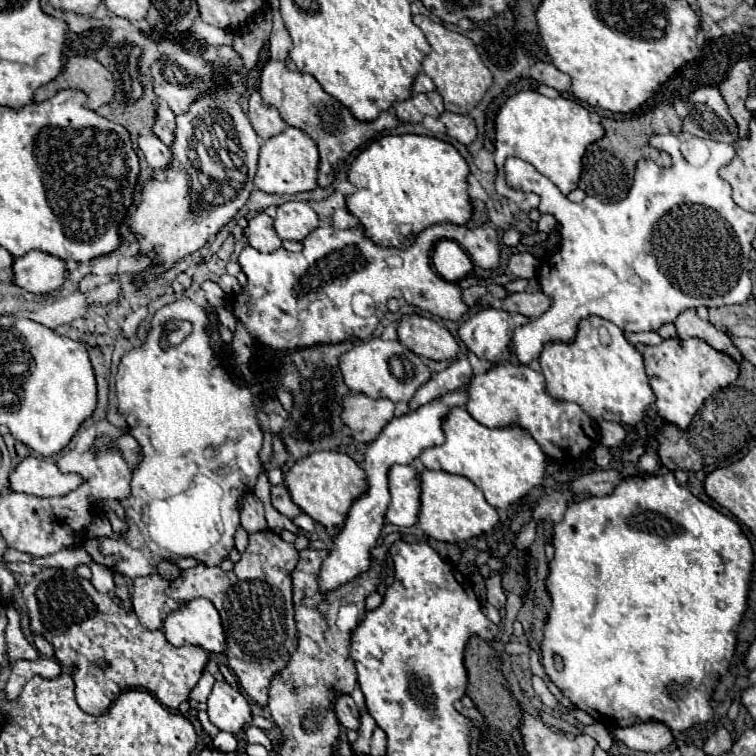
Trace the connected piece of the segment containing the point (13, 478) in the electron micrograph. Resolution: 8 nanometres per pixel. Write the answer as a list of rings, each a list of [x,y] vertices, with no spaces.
[[[28,456],[10,472],[10,490],[32,496],[64,496],[80,486],[76,474],[62,474],[54,462]]]

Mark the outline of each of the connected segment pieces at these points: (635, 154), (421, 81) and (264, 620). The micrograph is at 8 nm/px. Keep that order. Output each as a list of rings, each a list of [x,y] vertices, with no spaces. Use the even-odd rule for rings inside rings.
[[[662,102],[658,104],[654,110],[648,110],[642,116],[636,118],[628,118],[628,138],[626,138],[626,120],[612,120],[612,118],[602,118],[602,128],[604,128],[604,136],[596,142],[592,142],[582,158],[584,170],[582,170],[582,182],[586,184],[586,194],[590,192],[592,196],[606,200],[606,202],[614,202],[614,200],[622,200],[626,196],[626,192],[630,190],[632,184],[632,176],[634,176],[634,166],[640,158],[652,158],[656,164],[664,164],[668,162],[668,154],[658,152],[654,148],[648,148],[646,138],[650,134],[666,134],[670,132],[670,118],[676,118],[674,108],[670,102]]]
[[[420,72],[416,76],[416,80],[414,80],[412,90],[414,90],[414,94],[418,94],[418,92],[432,92],[434,90],[434,82],[424,72]]]
[[[262,530],[262,534],[250,534],[248,548],[232,572],[224,572],[218,566],[208,568],[198,564],[182,570],[180,576],[166,588],[168,598],[176,602],[204,596],[216,606],[226,634],[224,654],[228,658],[228,668],[232,668],[242,690],[260,708],[268,706],[272,678],[286,668],[298,646],[292,604],[292,570],[296,564],[298,550],[294,544],[284,542],[272,530]]]

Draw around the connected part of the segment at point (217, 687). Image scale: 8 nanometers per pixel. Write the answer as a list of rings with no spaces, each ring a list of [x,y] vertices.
[[[216,682],[206,704],[210,722],[230,734],[240,732],[252,718],[250,704],[242,696],[242,692],[234,692],[228,682]]]

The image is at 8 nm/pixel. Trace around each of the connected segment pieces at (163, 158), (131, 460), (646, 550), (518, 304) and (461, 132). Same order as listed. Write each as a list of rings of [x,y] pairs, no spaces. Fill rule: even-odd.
[[[140,134],[138,136],[138,148],[144,152],[144,158],[152,170],[166,168],[168,158],[170,158],[170,150],[154,134]]]
[[[126,434],[126,436],[122,436],[122,438],[114,440],[114,442],[116,442],[118,450],[124,454],[124,460],[128,462],[130,470],[134,472],[136,466],[142,462],[142,454],[140,454],[140,446],[138,446],[138,442],[136,442],[130,434]]]
[[[672,472],[664,474],[664,476],[626,476],[616,488],[612,494],[606,494],[602,496],[600,500],[596,496],[586,496],[582,500],[574,500],[568,504],[568,510],[562,518],[562,522],[556,524],[556,530],[554,530],[554,536],[552,538],[554,545],[554,558],[550,562],[550,574],[546,578],[546,590],[552,598],[552,604],[550,604],[550,610],[548,610],[548,618],[546,618],[546,624],[542,628],[542,642],[540,642],[540,662],[544,666],[544,672],[546,676],[562,690],[562,694],[580,710],[584,710],[586,714],[590,714],[594,720],[598,722],[604,722],[606,726],[610,728],[620,728],[620,726],[632,726],[632,724],[640,724],[640,722],[648,722],[648,720],[656,720],[656,722],[662,722],[666,724],[668,728],[672,730],[688,730],[692,724],[696,722],[708,722],[712,718],[712,706],[710,706],[710,688],[712,688],[712,678],[716,674],[724,674],[728,670],[728,664],[732,660],[732,654],[734,654],[734,644],[736,644],[736,630],[738,630],[738,624],[740,624],[740,618],[742,618],[742,612],[746,610],[746,594],[748,594],[748,578],[750,578],[750,572],[752,572],[752,564],[754,564],[754,552],[752,552],[752,546],[748,542],[748,538],[744,536],[740,524],[724,514],[720,514],[718,510],[714,510],[712,506],[700,502],[696,496],[692,496],[684,486],[680,486],[674,478]],[[554,656],[560,656],[564,660],[564,670],[562,672],[556,672],[554,668]]]
[[[522,292],[522,294],[508,294],[502,300],[502,310],[518,312],[526,318],[536,318],[544,310],[548,310],[550,298],[544,292]]]
[[[442,112],[440,122],[444,122],[444,126],[446,126],[446,136],[458,140],[460,144],[468,146],[476,138],[476,126],[474,126],[474,120],[470,116]]]

